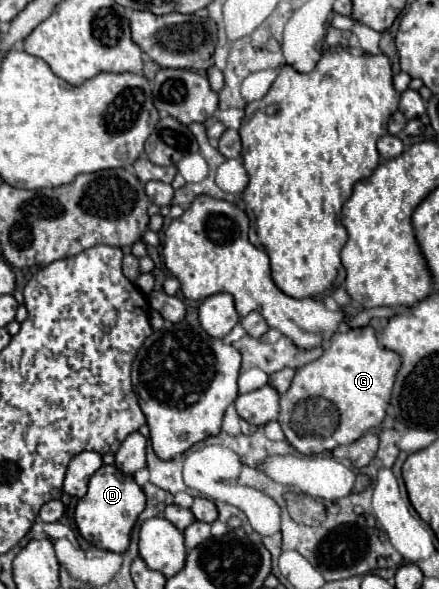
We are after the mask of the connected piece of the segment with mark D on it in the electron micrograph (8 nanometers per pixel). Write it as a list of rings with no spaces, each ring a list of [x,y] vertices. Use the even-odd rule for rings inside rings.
[[[101,466],[89,480],[87,494],[77,502],[75,524],[79,534],[97,548],[123,554],[129,546],[131,530],[137,516],[145,508],[145,494],[135,484],[133,476],[125,476],[115,466]]]

